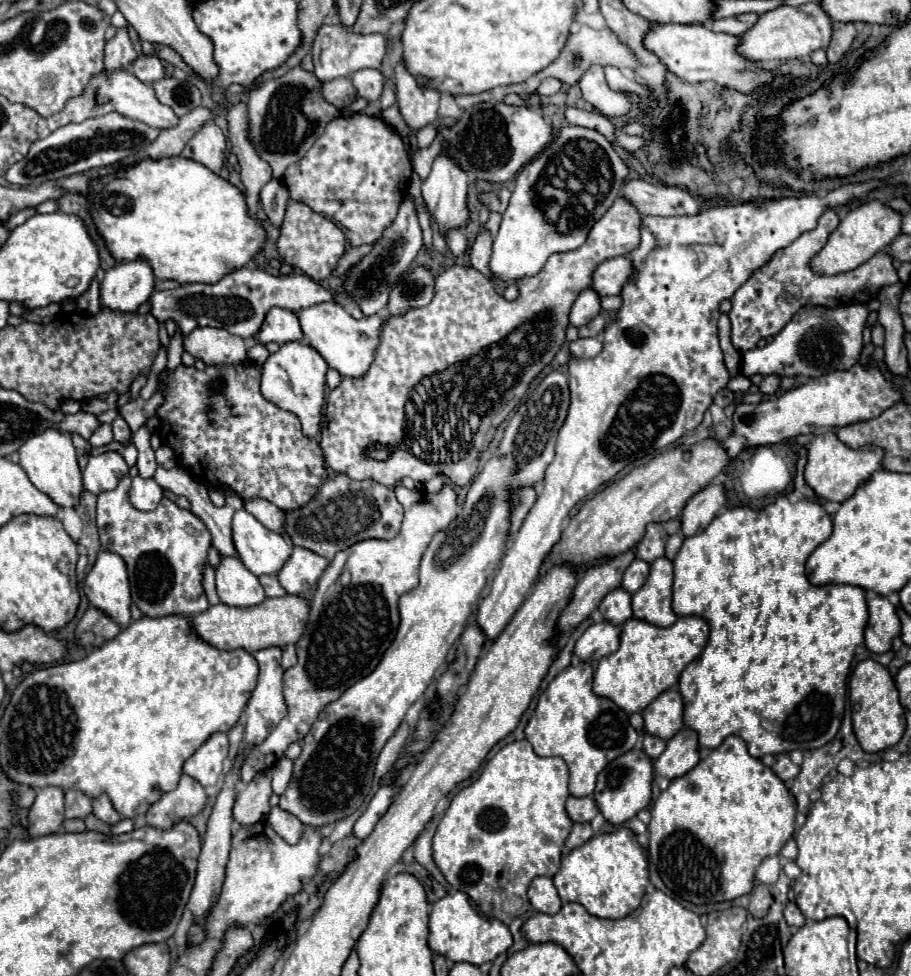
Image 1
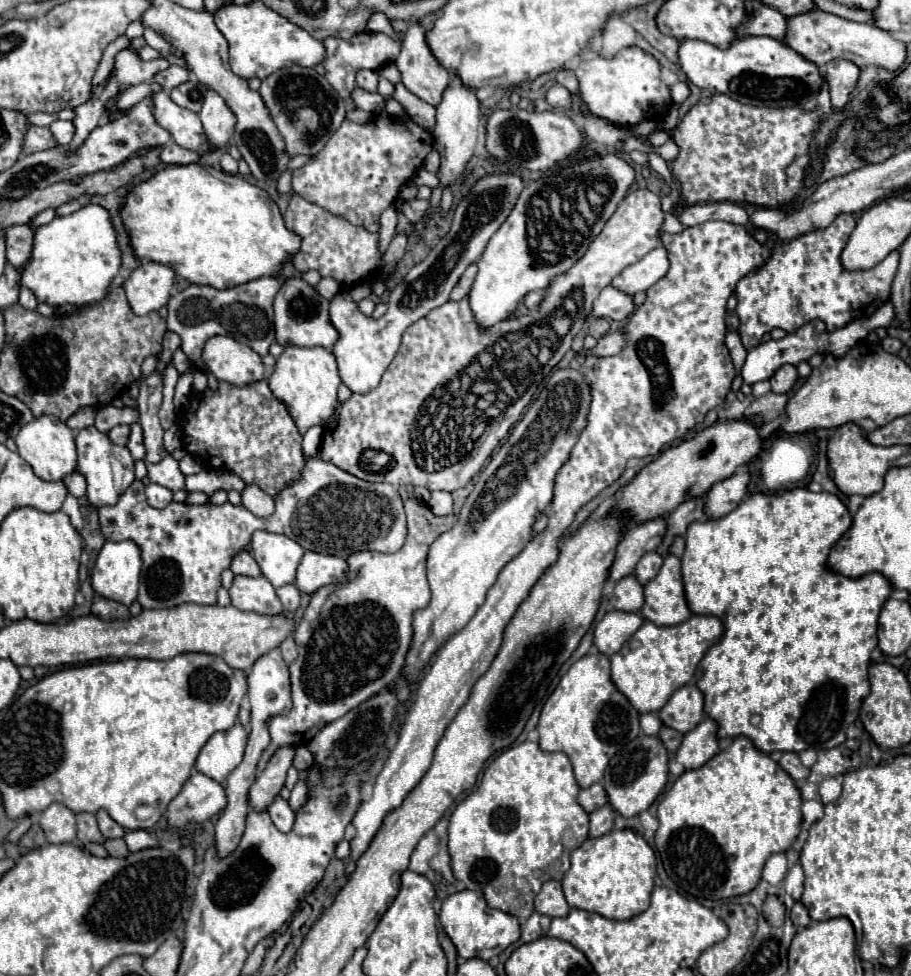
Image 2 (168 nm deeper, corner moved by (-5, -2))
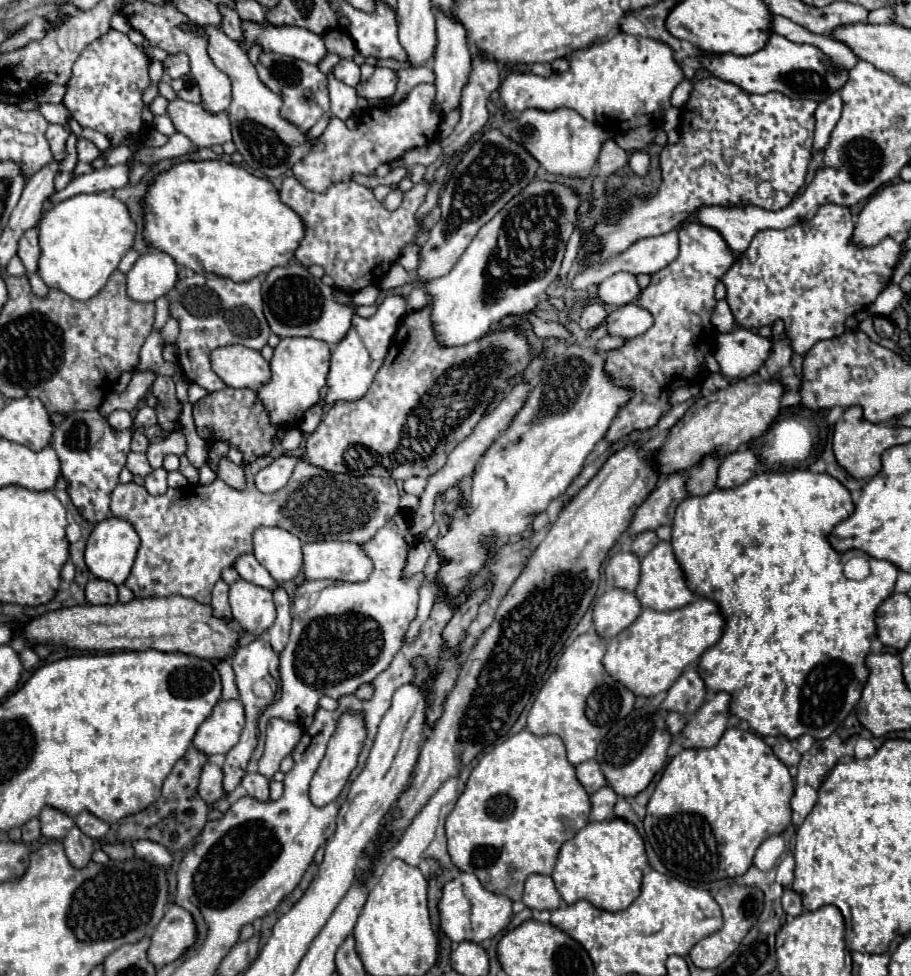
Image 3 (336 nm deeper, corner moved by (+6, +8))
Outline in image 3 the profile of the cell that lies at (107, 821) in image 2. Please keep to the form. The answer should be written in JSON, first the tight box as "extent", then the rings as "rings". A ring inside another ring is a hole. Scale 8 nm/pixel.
{"extent":[76,811,108,839],"rings":[[[82,811],[82,813],[76,817],[76,827],[78,827],[84,835],[88,835],[88,837],[92,837],[92,839],[102,839],[102,837],[108,833],[108,823],[100,821],[98,817],[94,817],[94,815],[88,813],[88,811]]]}

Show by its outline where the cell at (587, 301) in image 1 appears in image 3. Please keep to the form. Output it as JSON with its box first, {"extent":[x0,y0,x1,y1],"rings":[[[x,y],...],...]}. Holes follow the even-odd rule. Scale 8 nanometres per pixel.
{"extent":[598,273,640,305],"rings":[[[614,273],[606,277],[598,287],[598,299],[608,305],[628,305],[636,301],[640,295],[640,287],[636,275],[632,273]]]}

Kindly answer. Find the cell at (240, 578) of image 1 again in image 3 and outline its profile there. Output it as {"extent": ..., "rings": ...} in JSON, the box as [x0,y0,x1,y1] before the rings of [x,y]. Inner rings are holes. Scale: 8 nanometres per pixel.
{"extent":[230,579,276,637],"rings":[[[244,579],[230,585],[230,607],[242,631],[254,637],[264,635],[276,619],[272,593]]]}

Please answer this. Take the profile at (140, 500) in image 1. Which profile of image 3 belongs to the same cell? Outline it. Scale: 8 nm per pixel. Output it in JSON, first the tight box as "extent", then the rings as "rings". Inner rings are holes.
{"extent":[146,469,168,495],"rings":[[[156,469],[156,471],[152,471],[148,477],[146,477],[146,489],[148,489],[148,493],[150,495],[162,495],[162,493],[166,493],[166,489],[168,489],[168,485],[166,485],[166,477],[168,477],[168,473],[166,473],[166,469]]]}

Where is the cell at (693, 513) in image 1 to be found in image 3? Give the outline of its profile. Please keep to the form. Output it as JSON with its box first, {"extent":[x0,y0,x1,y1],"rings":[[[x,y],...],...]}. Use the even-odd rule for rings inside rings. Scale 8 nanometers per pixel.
{"extent":[718,449,756,489],"rings":[[[740,449],[726,455],[718,469],[718,487],[730,489],[746,483],[756,471],[756,455],[750,449]]]}

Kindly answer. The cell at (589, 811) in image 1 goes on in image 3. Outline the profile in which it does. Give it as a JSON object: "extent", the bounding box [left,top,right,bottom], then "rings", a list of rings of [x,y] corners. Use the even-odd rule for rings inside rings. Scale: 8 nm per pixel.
{"extent":[576,761,608,793],"rings":[[[584,761],[576,767],[576,773],[578,773],[578,779],[580,783],[584,785],[584,789],[588,793],[596,793],[598,789],[602,789],[608,781],[600,769],[600,765],[596,761]]]}

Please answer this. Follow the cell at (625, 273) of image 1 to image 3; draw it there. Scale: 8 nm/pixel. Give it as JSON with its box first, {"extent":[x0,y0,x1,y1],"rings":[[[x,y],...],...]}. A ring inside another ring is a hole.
{"extent":[606,230,679,277],"rings":[[[672,230],[658,237],[646,237],[630,245],[624,253],[606,261],[606,277],[618,271],[634,275],[656,273],[670,265],[679,252],[678,231]]]}

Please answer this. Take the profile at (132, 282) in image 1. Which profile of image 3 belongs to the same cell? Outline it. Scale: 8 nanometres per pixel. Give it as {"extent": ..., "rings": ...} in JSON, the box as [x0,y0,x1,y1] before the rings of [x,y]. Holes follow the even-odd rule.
{"extent":[128,251,178,301],"rings":[[[152,251],[142,255],[128,271],[128,297],[134,301],[156,301],[166,295],[178,279],[176,261],[162,253]]]}

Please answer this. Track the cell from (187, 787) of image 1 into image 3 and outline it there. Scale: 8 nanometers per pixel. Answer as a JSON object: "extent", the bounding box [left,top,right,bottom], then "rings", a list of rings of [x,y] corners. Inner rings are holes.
{"extent":[198,763,226,805],"rings":[[[206,763],[204,771],[202,771],[202,777],[200,777],[198,793],[210,805],[216,803],[218,799],[222,799],[226,795],[224,787],[222,787],[222,769],[218,765]]]}

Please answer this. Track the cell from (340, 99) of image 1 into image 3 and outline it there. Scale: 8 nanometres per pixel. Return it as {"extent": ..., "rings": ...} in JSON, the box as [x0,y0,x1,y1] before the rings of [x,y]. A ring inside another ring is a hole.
{"extent":[356,67,398,99],"rings":[[[378,67],[366,83],[360,83],[356,87],[356,91],[358,91],[358,95],[362,95],[366,99],[388,99],[394,95],[396,83],[398,83],[396,71]]]}

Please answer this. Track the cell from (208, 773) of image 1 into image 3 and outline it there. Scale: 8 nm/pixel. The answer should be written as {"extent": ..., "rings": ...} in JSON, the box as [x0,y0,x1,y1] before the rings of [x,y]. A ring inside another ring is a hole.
{"extent":[194,699,244,755],"rings":[[[220,699],[212,709],[212,715],[198,727],[194,735],[194,747],[206,755],[228,753],[244,729],[244,709],[240,699]]]}

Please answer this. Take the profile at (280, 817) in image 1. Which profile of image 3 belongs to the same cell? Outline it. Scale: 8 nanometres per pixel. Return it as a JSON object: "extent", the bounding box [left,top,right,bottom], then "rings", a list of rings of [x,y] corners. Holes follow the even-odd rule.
{"extent":[242,773,270,801],"rings":[[[246,773],[242,777],[242,787],[248,791],[250,797],[254,797],[258,801],[268,801],[268,797],[270,797],[268,779],[262,777],[260,773]]]}

